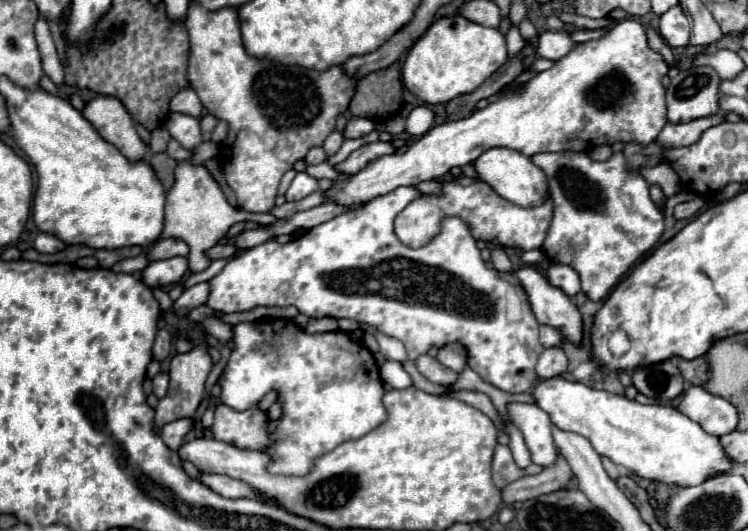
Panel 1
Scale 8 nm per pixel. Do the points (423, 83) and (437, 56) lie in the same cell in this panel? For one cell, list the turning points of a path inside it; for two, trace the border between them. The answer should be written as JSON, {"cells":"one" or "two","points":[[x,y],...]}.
{"cells":"one","points":[[420,80],[423,66]]}

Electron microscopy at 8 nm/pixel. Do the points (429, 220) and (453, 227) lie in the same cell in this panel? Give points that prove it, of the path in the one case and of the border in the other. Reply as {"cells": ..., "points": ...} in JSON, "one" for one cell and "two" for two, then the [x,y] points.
{"cells":"two","points":[[421,247],[430,242],[440,232],[440,223],[445,216],[458,216],[461,218],[469,227],[476,241]]}

